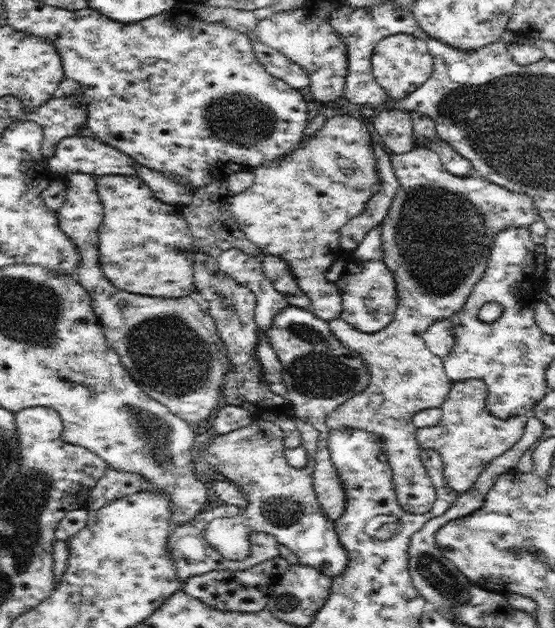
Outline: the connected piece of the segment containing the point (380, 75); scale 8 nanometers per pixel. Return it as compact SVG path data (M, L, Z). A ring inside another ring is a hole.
M407 34L383 38L379 44L375 44L373 50L369 50L369 54L371 54L371 78L385 90L391 102L407 98L413 90L423 86L427 78L433 74L433 56L429 54L427 44Z

